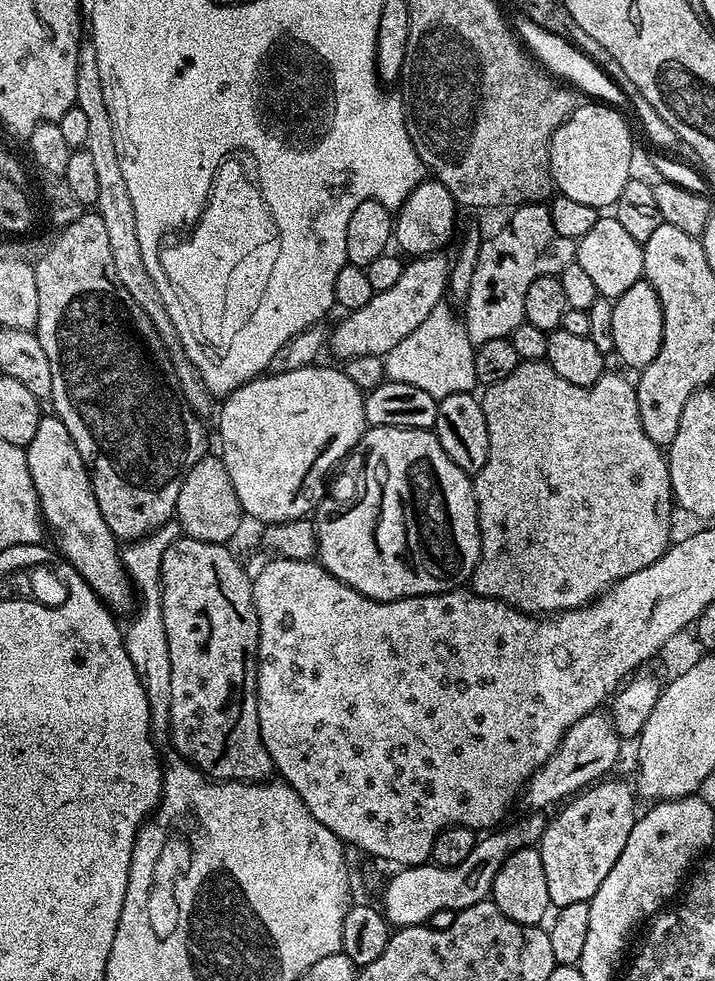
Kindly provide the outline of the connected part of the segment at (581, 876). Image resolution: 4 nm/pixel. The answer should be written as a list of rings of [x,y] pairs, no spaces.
[[[605,778],[571,797],[559,809],[561,812],[545,823],[538,851],[542,870],[546,870],[549,905],[561,908],[574,902],[587,904],[598,894],[598,886],[614,870],[614,862],[618,862],[626,847],[626,838],[630,838],[630,830],[634,830],[638,819],[638,796],[629,781],[627,784],[624,780],[612,779]]]

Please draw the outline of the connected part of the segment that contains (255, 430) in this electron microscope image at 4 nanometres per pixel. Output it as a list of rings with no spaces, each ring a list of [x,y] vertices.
[[[313,366],[303,368],[302,370],[290,370],[282,374],[261,374],[254,380],[247,380],[242,386],[238,386],[229,396],[223,397],[221,406],[218,408],[218,416],[220,412],[220,448],[222,459],[226,470],[230,474],[230,482],[234,482],[234,494],[238,494],[238,502],[240,503],[243,515],[245,517],[253,516],[256,520],[261,520],[261,525],[281,524],[282,522],[290,522],[291,520],[305,519],[315,509],[316,505],[326,496],[326,484],[324,488],[324,479],[328,476],[328,471],[339,465],[355,448],[360,437],[366,431],[364,422],[364,397],[365,393],[360,391],[358,386],[354,386],[354,382],[350,382],[350,378],[346,378],[346,374],[339,367],[336,368],[320,368],[321,366]]]

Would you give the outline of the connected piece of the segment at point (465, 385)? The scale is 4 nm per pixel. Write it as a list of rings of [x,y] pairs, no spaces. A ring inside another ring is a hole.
[[[442,302],[436,306],[413,333],[402,338],[385,356],[387,379],[409,382],[437,400],[454,393],[473,393],[478,386],[474,369],[476,348],[469,340],[457,311],[455,314],[447,304]]]

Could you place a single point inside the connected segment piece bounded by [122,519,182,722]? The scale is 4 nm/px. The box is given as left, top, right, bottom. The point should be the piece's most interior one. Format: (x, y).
(145, 638)

